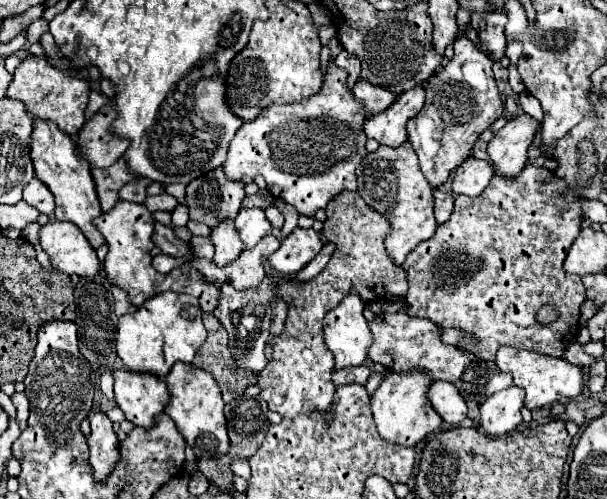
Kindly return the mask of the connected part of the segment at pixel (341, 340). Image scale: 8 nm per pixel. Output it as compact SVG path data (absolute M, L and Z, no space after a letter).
M350 293L350 297L344 297L344 301L324 317L324 343L334 355L336 369L358 367L368 357L374 337L362 311L364 303L356 293Z

